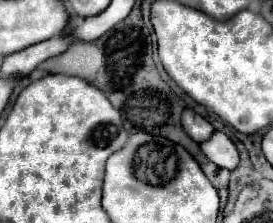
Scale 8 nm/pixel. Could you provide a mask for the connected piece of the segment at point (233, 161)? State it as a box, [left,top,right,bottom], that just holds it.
[200,132,240,170]

